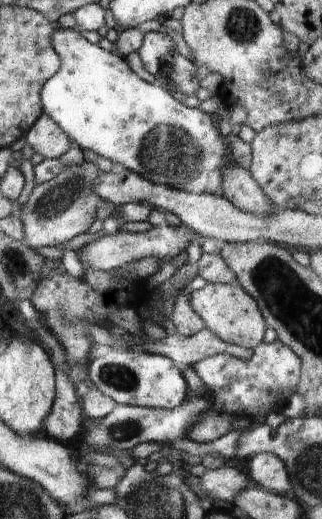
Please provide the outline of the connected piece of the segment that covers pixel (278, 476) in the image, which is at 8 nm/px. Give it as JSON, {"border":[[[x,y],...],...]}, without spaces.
{"border":[[[257,453],[251,456],[248,477],[253,484],[268,492],[281,495],[292,488],[283,461],[271,453]]]}

